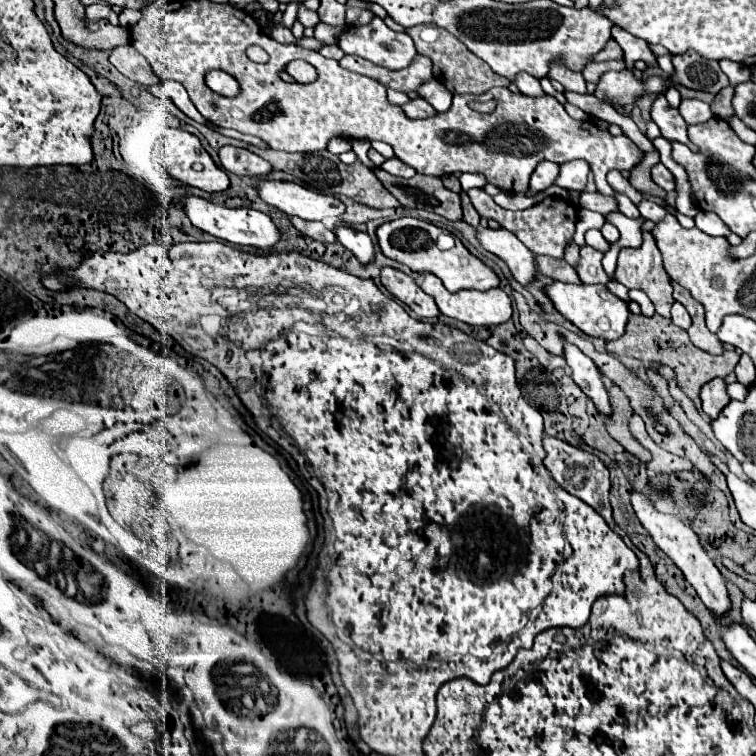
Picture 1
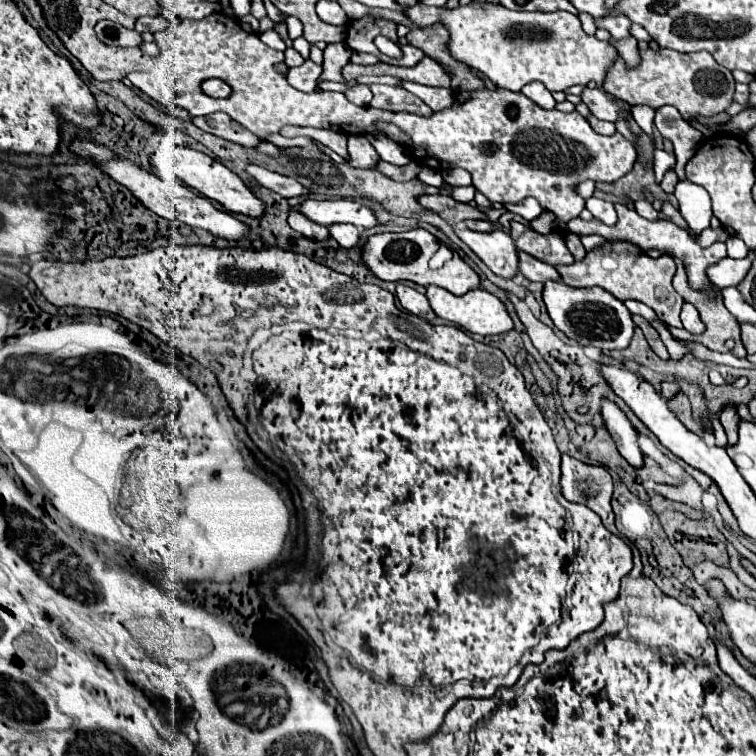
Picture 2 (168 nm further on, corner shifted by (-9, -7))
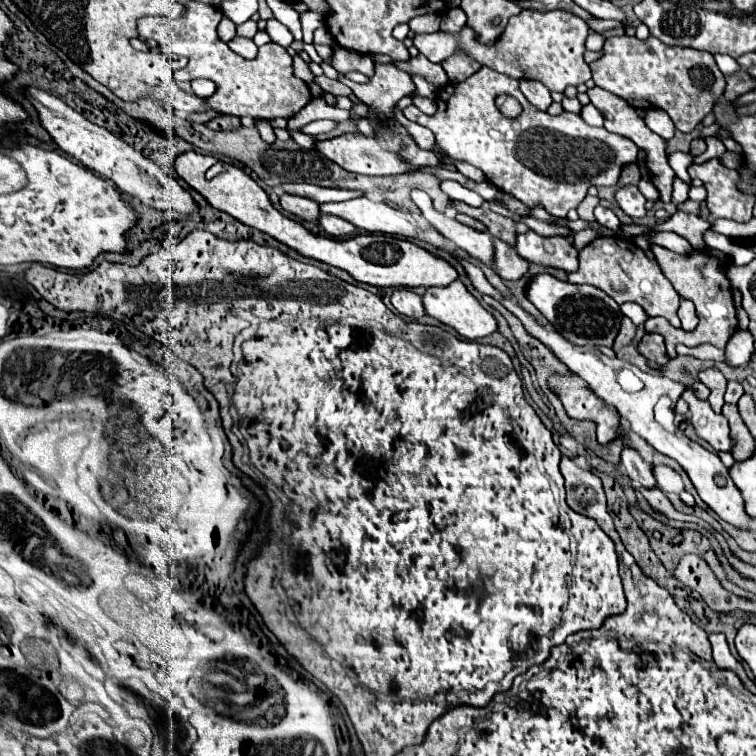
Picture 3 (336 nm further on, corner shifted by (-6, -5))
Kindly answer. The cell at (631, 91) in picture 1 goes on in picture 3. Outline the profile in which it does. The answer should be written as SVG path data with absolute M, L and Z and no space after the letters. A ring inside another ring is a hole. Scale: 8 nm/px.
M621 36L621 38L609 38L605 40L605 52L601 58L591 62L591 72L593 80L599 88L605 88L607 92L613 92L615 96L627 100L633 108L661 108L665 110L675 128L681 132L691 132L715 106L715 102L723 96L725 92L725 76L717 68L713 54L707 54L703 50L695 48L669 48L655 36L649 36L647 40L631 38L631 36Z

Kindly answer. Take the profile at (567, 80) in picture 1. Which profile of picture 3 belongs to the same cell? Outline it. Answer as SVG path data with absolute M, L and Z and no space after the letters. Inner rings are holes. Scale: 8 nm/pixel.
M591 88L587 90L587 96L591 100L591 104L603 114L605 118L605 128L609 132L615 132L615 134L621 134L629 140L633 140L639 148L643 148L647 152L647 166L651 170L651 182L657 186L657 190L661 192L661 200L663 202L671 202L671 192L673 192L673 178L675 178L675 172L671 170L671 166L667 164L667 152L665 152L665 140L661 136L657 136L655 132L651 132L645 122L635 114L635 108L629 106L627 102L623 102L619 96L613 96L611 92L603 90L603 88Z

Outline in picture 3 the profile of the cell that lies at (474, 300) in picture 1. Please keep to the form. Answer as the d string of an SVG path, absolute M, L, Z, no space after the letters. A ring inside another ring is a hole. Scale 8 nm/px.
M455 280L453 284L449 284L445 288L427 288L427 292L423 294L423 306L425 306L425 312L429 316L433 316L439 322L455 328L461 336L465 336L469 340L477 340L477 338L489 336L495 330L499 330L497 320L493 318L493 314L489 314L481 306L481 302L467 290L467 286L461 280Z

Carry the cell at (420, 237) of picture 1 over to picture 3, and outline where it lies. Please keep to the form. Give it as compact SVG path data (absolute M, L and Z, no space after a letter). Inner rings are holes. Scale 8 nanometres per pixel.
M183 152L175 158L177 174L191 188L195 188L201 196L205 196L213 208L223 210L223 212L231 214L233 218L237 218L239 222L277 238L279 242L287 244L289 248L301 252L307 258L315 258L315 260L327 262L331 266L337 266L337 268L349 272L357 282L379 286L379 288L385 288L385 286L407 286L407 288L425 286L425 288L429 288L429 286L447 286L459 278L457 270L447 260L427 252L425 248L421 248L405 238L397 238L391 234L363 234L363 236L359 234L351 240L315 236L307 228L303 228L299 222L277 212L273 208L271 200L267 198L265 190L237 166L223 164L225 170L221 174L217 174L215 178L207 180L205 172L213 164L215 164L213 156L205 156L205 154L197 154L197 152Z

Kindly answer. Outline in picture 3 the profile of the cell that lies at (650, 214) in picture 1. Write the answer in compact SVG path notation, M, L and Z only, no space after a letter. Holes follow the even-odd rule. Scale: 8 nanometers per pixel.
M633 184L619 188L617 194L615 194L615 200L623 208L623 212L629 214L631 218L643 218L647 214L647 208L645 208L645 202L647 200L639 192L639 188L633 186Z

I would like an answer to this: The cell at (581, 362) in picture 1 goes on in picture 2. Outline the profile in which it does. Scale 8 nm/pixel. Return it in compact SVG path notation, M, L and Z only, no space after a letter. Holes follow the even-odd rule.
M610 400L602 402L602 416L604 416L604 424L612 436L612 440L616 442L618 452L622 454L622 458L626 458L626 462L632 468L642 468L644 466L644 454L638 446L638 434L632 428L632 424L628 422L628 418L624 416L624 412Z

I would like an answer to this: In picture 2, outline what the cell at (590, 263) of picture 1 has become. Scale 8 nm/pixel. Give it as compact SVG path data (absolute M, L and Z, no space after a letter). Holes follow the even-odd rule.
M606 241L606 244L590 250L584 260L574 262L570 266L556 266L560 278L564 284L576 286L576 288L588 288L588 286L600 286L614 294L618 300L638 300L650 306L658 318L668 324L682 328L680 313L682 309L682 296L672 288L672 278L676 272L674 260L664 254L660 258L650 258L638 248L632 248L632 244L626 241ZM626 252L626 254L624 254Z

